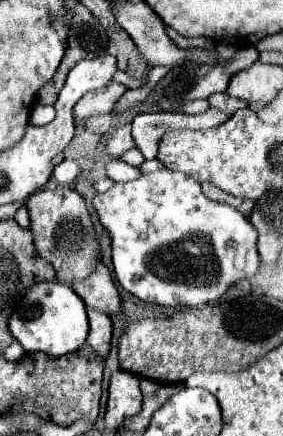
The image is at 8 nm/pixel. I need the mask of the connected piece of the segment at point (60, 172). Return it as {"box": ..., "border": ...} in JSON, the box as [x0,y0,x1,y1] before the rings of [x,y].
{"box":[52,159,80,185],"border":[[[64,159],[60,165],[54,167],[52,177],[54,177],[60,185],[70,185],[70,183],[76,179],[78,171],[80,171],[80,167],[78,167],[76,161],[68,161],[68,159]]]}

